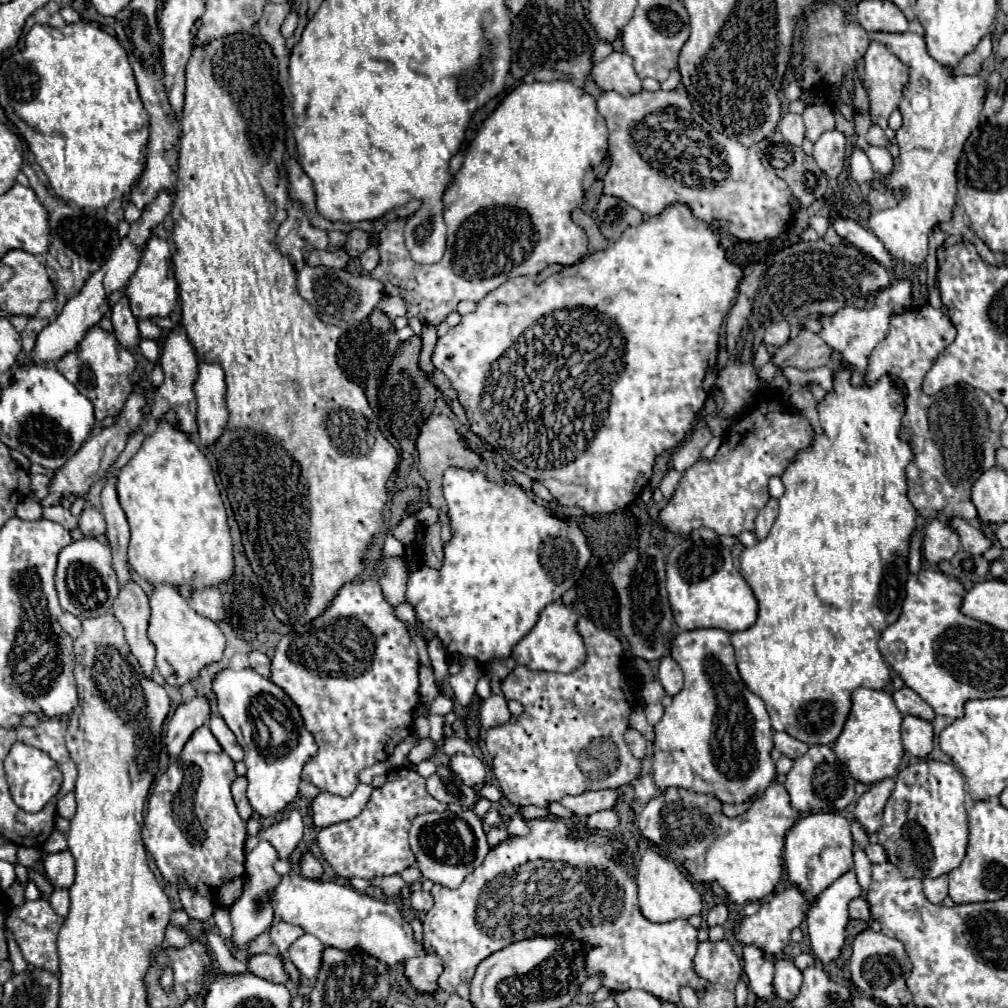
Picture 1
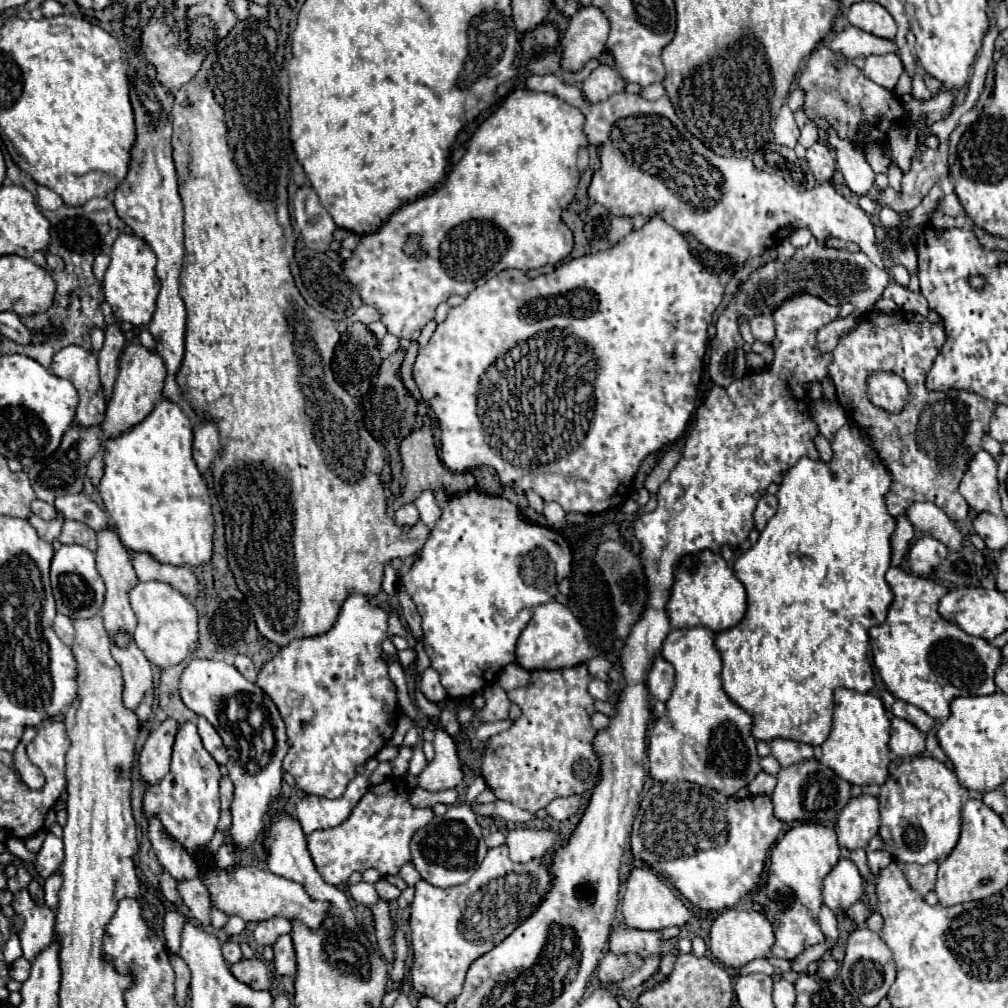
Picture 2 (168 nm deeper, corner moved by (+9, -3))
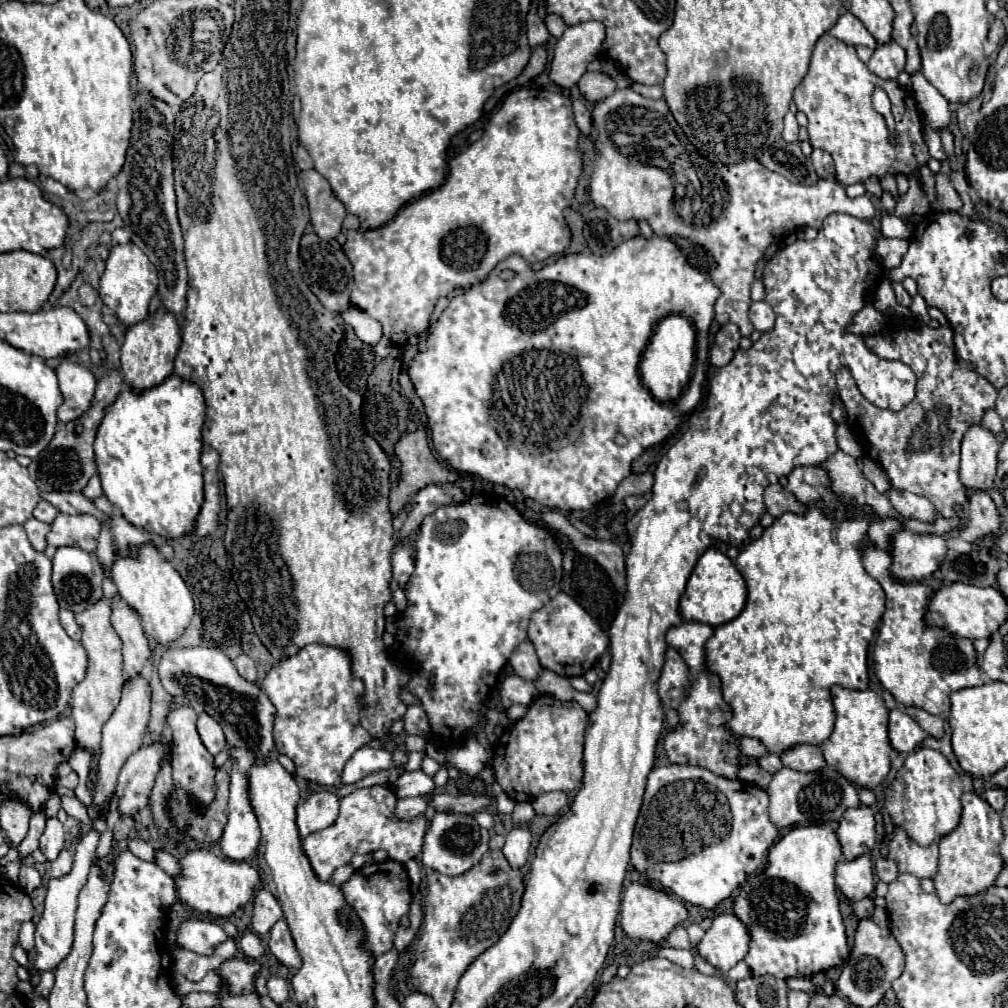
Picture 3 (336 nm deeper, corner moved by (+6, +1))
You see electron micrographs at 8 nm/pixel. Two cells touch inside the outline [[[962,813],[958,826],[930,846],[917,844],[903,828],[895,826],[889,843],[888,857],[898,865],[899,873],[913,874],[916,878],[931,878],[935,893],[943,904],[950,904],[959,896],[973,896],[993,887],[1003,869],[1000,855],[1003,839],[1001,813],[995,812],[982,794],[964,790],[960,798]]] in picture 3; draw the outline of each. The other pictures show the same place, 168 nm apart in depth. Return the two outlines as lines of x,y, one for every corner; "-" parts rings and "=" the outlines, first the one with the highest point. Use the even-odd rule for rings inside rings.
964,790
960,798
962,813
958,826
939,841
938,873
934,876
935,893
943,904
950,904
959,896
973,896
993,887
1003,869
1000,855
1003,839
1001,813
995,812
982,794
=
894,825
889,845
888,857
898,865
899,873
913,874
919,879
934,879
938,873
939,843
924,847

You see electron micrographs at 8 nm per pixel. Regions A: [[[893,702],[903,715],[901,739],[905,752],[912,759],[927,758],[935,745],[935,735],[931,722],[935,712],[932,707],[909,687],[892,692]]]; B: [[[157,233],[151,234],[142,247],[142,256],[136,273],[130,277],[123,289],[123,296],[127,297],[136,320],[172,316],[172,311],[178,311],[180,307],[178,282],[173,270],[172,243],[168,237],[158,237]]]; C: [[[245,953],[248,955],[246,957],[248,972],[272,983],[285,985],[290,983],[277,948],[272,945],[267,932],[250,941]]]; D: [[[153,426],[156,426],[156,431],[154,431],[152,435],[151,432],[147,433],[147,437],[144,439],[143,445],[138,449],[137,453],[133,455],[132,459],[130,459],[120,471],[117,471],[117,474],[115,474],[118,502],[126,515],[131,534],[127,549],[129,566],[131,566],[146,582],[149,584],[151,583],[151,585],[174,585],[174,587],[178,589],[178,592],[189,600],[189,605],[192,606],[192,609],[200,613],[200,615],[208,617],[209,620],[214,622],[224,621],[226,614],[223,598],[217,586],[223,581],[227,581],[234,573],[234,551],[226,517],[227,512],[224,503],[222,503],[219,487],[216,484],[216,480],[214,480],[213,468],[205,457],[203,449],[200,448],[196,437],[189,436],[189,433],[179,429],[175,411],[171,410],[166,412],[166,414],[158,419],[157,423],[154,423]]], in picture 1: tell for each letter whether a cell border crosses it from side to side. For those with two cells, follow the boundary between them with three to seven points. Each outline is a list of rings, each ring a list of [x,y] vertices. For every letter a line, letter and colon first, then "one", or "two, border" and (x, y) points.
A: two, border (903, 716), (915, 715), (930, 722)
B: one
C: two, border (277, 953), (263, 952), (248, 956)
D: two, border (216, 586), (210, 585), (204, 588), (195, 588), (186, 597)

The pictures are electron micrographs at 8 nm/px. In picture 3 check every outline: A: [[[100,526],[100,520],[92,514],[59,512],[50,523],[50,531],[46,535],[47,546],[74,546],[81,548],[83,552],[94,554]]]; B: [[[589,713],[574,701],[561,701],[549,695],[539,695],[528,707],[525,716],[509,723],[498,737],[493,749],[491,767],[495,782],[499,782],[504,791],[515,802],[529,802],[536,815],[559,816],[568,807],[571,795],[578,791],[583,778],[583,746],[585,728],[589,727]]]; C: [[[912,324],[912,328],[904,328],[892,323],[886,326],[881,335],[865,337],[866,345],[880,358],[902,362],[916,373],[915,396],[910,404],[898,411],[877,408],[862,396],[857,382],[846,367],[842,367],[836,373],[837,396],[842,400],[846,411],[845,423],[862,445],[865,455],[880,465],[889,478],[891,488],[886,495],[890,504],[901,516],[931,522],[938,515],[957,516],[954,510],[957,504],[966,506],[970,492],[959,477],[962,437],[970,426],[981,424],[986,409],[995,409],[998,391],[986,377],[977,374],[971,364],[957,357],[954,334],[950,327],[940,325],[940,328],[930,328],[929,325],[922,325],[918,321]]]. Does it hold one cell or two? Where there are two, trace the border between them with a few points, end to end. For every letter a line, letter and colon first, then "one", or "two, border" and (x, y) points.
A: one
B: two, border (570, 795), (560, 790), (544, 791), (539, 793), (531, 802)
C: two, border (891, 487), (905, 489), (917, 495), (922, 495), (933, 505), (938, 514)

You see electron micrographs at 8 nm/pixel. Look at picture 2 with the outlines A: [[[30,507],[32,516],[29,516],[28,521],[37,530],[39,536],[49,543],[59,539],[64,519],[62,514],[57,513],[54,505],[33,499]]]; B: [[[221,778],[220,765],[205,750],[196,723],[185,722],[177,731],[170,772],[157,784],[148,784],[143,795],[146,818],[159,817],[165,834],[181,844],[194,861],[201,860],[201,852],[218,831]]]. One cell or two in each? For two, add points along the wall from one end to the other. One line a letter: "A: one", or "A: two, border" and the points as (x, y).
A: two, border (58, 513), (53, 519), (48, 520), (34, 514), (32, 515)
B: one

